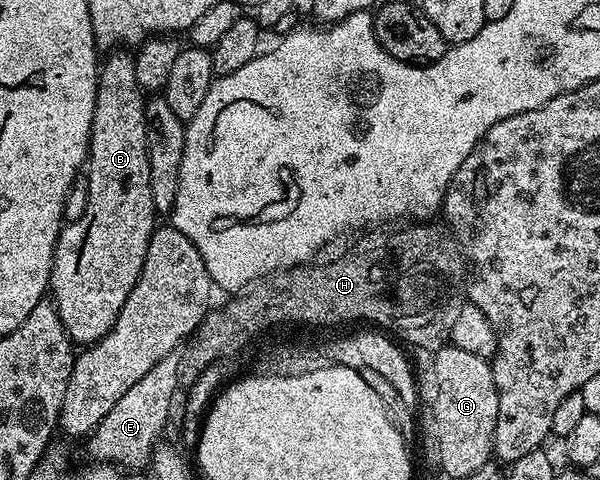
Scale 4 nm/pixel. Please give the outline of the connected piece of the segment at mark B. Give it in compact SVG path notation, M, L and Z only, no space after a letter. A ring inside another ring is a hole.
M114 51L107 57L98 71L88 168L84 173L86 210L71 225L63 224L58 233L48 286L66 334L78 347L93 345L116 323L124 299L132 295L132 287L140 279L150 236L156 228L146 146L147 98L136 83L133 56Z

